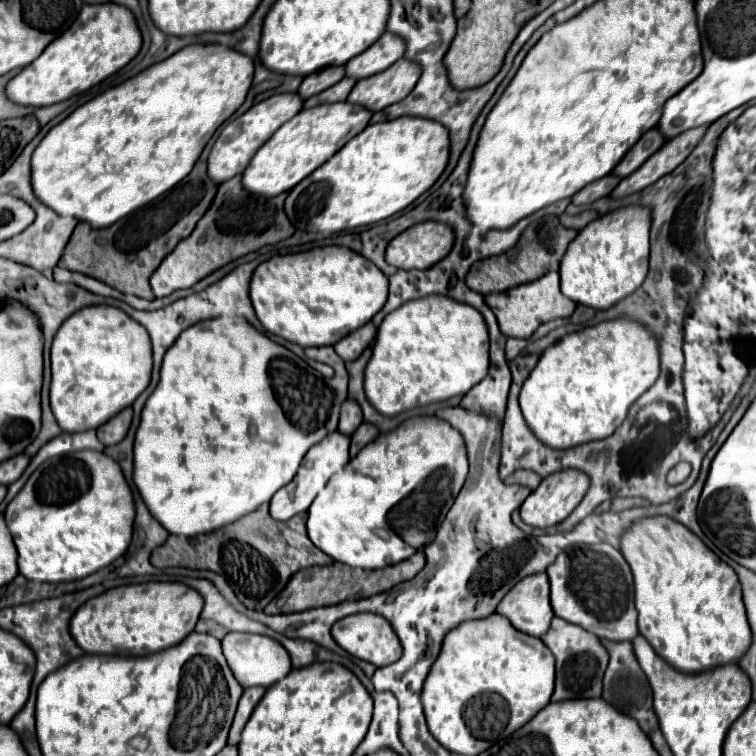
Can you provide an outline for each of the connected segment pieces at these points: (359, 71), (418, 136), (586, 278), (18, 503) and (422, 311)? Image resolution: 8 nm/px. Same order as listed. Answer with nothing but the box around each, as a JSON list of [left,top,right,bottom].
[[345,32,405,78],[285,118,449,234],[561,206,651,310],[5,450,133,582],[365,296,489,416]]

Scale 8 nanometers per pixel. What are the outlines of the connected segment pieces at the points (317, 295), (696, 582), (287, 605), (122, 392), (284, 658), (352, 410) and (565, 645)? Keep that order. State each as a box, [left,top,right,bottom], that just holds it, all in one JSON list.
[[251,246,387,348],[621,516,751,674],[271,550,425,614],[49,306,151,432],[221,632,291,688],[337,400,363,436],[541,618,607,702]]

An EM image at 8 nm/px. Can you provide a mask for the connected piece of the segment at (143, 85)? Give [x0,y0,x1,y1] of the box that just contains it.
[31,44,253,228]

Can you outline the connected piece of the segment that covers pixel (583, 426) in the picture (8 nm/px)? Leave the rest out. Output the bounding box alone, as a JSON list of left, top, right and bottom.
[519,318,659,450]

